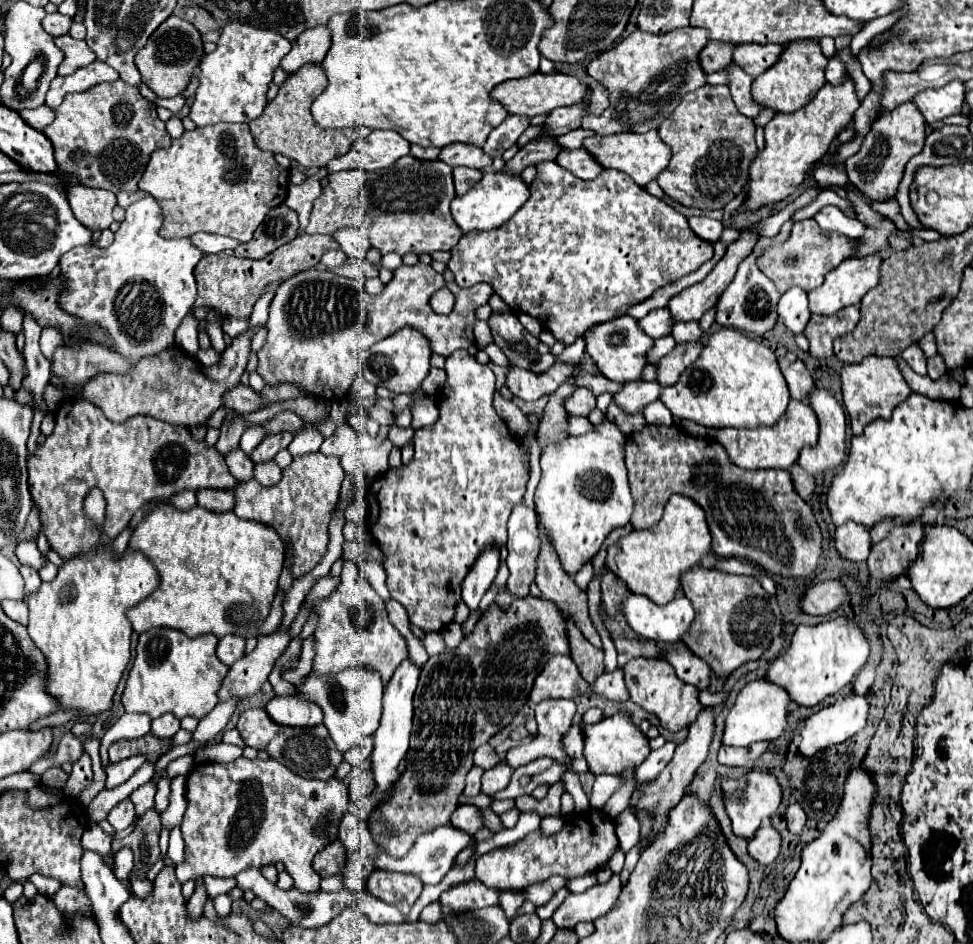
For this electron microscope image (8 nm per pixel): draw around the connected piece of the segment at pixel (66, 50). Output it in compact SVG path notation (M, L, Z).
M67 34L55 38L55 46L59 50L63 50L63 54L65 54L65 60L58 67L57 74L59 76L69 76L77 68L81 68L85 64L91 64L95 60L95 54L89 50L89 46L83 40L75 40Z

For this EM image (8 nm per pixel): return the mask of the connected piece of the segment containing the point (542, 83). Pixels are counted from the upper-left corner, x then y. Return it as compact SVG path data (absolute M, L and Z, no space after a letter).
M541 72L521 78L521 80L507 80L501 82L493 92L491 98L501 102L501 106L505 106L507 114L519 114L519 116L537 116L537 114L549 114L549 110L561 108L561 106L575 106L581 104L583 98L587 94L587 86L579 82L579 78L575 76L567 76L567 74L549 74L543 76Z

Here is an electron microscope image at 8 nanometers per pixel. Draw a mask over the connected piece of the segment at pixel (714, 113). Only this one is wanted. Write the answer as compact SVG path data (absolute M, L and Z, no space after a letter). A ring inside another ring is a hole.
M701 86L661 122L659 138L671 148L671 162L657 176L661 190L675 202L699 210L723 210L749 180L749 162L757 156L753 118L739 114L727 86Z

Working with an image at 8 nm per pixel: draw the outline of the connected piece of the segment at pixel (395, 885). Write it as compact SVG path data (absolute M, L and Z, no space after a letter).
M375 870L369 878L369 892L379 900L397 906L401 912L411 910L421 894L421 888L423 886L415 876L387 870Z

